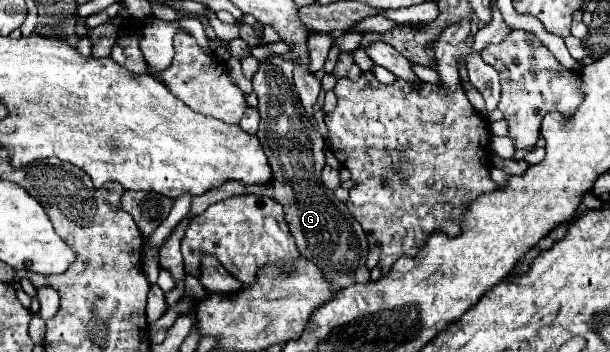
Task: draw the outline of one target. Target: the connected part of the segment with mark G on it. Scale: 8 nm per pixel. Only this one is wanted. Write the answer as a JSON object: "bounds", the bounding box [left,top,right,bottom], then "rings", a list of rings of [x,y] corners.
{"bounds":[189,56,369,290],"rings":[[[269,56],[265,62],[259,64],[259,70],[253,76],[253,88],[255,88],[257,98],[259,98],[257,110],[259,110],[259,116],[261,116],[257,136],[259,136],[261,144],[265,144],[265,152],[267,152],[269,166],[271,166],[271,172],[273,172],[269,184],[245,186],[245,184],[239,184],[239,182],[225,182],[223,186],[215,188],[215,190],[209,190],[201,196],[193,196],[193,206],[191,206],[189,216],[197,216],[203,210],[207,210],[207,206],[211,206],[213,202],[219,202],[219,200],[225,200],[225,198],[231,198],[231,196],[237,196],[237,194],[259,194],[259,196],[275,198],[285,208],[285,220],[287,220],[289,230],[291,230],[291,234],[297,242],[301,256],[313,260],[323,270],[325,278],[333,284],[335,290],[347,288],[347,286],[357,284],[357,282],[365,284],[365,282],[369,282],[369,270],[365,268],[365,260],[367,260],[367,254],[369,254],[367,238],[365,238],[359,222],[347,210],[345,202],[339,202],[333,196],[333,190],[327,190],[321,184],[321,170],[325,166],[323,152],[325,152],[327,146],[325,146],[323,138],[319,136],[319,132],[309,122],[305,110],[301,110],[301,102],[297,100],[297,90],[293,88],[293,68],[295,66],[293,66],[291,60],[285,60],[283,56]]]}

